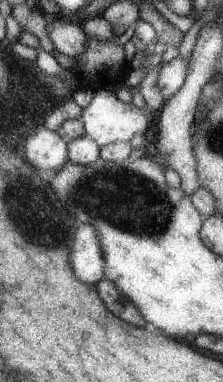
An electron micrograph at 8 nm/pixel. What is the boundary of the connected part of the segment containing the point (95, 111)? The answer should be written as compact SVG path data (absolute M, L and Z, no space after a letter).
M98 88L94 91L91 102L80 114L79 121L83 124L86 136L90 136L102 148L112 142L130 142L136 134L148 134L152 126L155 126L157 115L156 110L138 108L133 103L125 104L112 91Z

